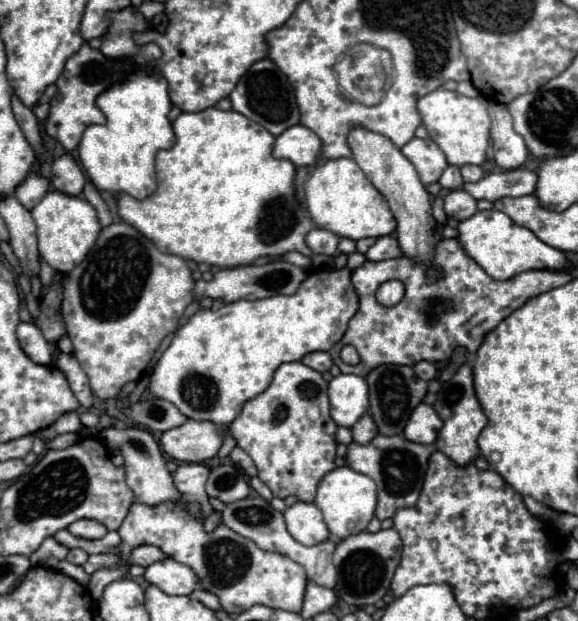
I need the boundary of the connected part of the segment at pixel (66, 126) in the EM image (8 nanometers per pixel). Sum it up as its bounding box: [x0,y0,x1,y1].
[44,43,138,151]

